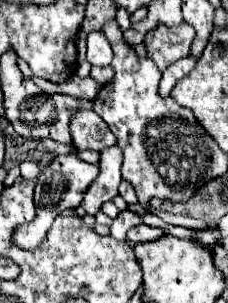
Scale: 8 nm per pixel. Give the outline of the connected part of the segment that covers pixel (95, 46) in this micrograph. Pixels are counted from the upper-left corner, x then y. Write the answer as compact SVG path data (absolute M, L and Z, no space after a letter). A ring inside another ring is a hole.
M92 32L88 34L88 54L86 60L92 66L108 66L112 62L112 48L108 44L108 40L104 38L104 32Z

